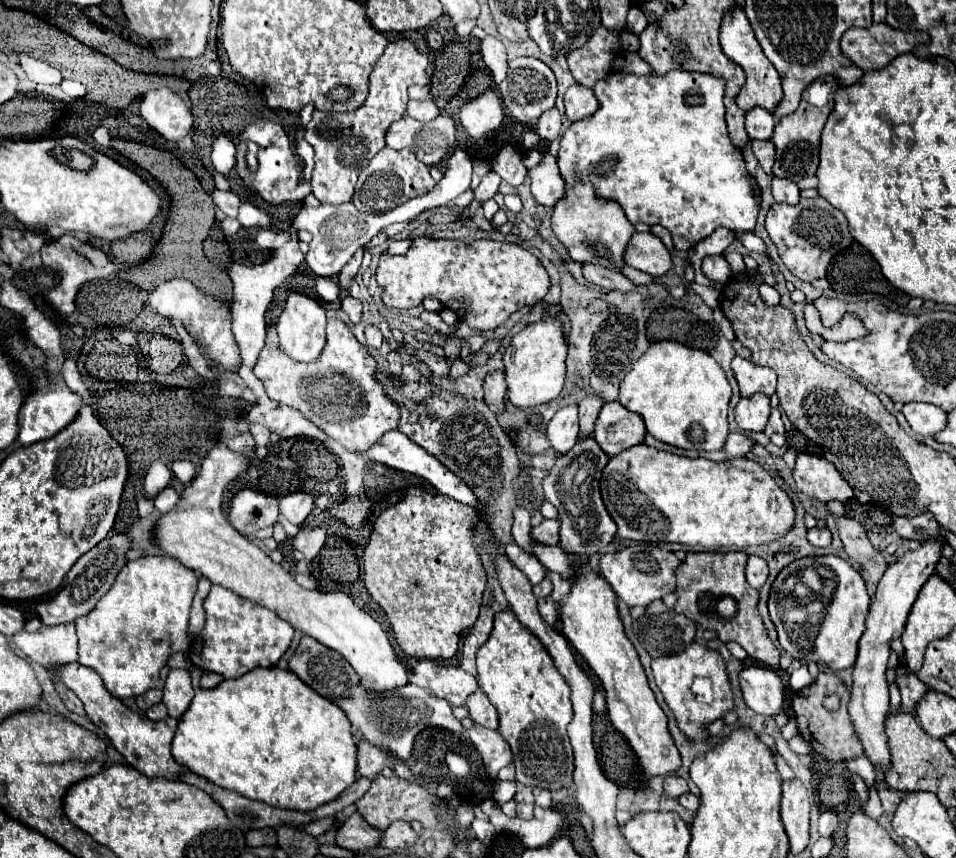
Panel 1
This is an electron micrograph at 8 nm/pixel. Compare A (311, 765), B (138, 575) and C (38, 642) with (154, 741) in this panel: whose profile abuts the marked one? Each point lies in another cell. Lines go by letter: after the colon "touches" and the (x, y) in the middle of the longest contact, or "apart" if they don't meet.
A: touches (171, 749)
B: touches (101, 679)
C: touches (66, 662)

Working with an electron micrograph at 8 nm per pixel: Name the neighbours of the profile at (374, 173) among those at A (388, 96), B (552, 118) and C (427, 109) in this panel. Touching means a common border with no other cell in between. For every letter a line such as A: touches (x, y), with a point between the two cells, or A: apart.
A: touches (360, 172)
B: apart
C: apart

